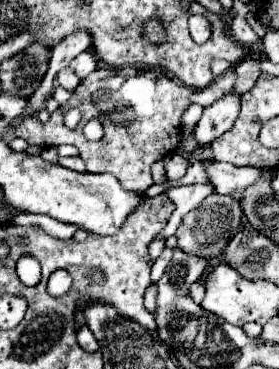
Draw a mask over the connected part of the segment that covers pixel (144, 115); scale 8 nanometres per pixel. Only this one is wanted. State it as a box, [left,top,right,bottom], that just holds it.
[16,67,234,191]

